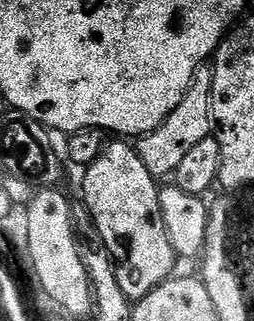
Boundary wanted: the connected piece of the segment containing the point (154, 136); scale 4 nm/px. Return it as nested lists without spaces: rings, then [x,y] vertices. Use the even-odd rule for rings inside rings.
[[[204,65],[197,69],[185,97],[181,97],[181,105],[169,113],[169,117],[157,129],[142,136],[138,140],[137,150],[141,161],[145,161],[145,169],[155,176],[156,180],[174,176],[177,165],[195,148],[200,141],[205,141],[212,134],[211,130],[211,90],[213,89],[213,73],[211,67]]]

